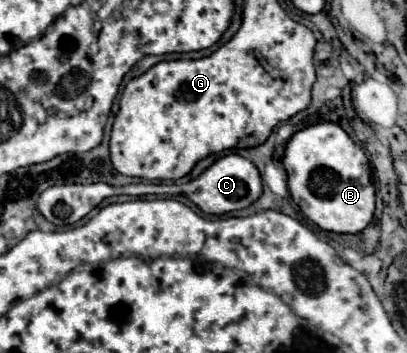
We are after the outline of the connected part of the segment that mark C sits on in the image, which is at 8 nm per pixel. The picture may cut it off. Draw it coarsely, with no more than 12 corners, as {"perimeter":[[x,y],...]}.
{"perimeter":[[236,153],[180,183],[126,185],[124,195],[186,195],[204,213],[262,195],[258,169]]}

